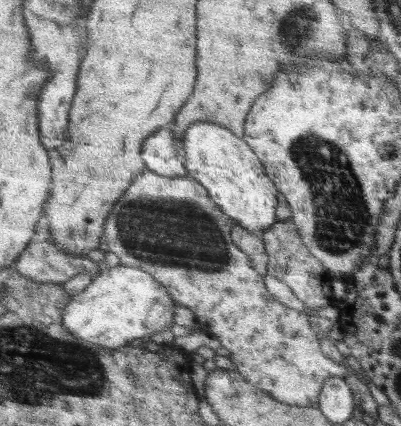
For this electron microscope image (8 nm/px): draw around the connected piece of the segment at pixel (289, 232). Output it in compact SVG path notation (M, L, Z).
M291 219L277 221L261 233L269 256L268 273L286 283L292 292L311 309L321 309L332 304L331 276L324 265L314 257L301 241L298 229Z

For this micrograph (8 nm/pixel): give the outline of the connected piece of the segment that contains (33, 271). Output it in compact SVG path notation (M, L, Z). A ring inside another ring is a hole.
M34 240L29 248L21 255L19 261L15 264L16 269L23 275L29 276L43 283L67 283L69 280L83 274L91 274L99 277L104 271L100 263L96 263L89 257L72 255L60 246L46 240Z

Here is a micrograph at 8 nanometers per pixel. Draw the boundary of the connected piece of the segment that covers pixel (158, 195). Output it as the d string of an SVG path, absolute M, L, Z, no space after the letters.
M144 172L126 196L116 204L106 223L105 242L109 251L120 256L122 265L134 266L153 273L175 300L197 313L198 327L219 339L232 352L231 359L250 384L269 393L282 403L303 407L319 407L326 380L343 377L350 368L330 360L320 352L316 332L312 332L304 311L282 306L264 288L262 274L250 266L248 257L233 241L236 220L224 212L213 199L208 188L192 176L164 176L158 172Z

